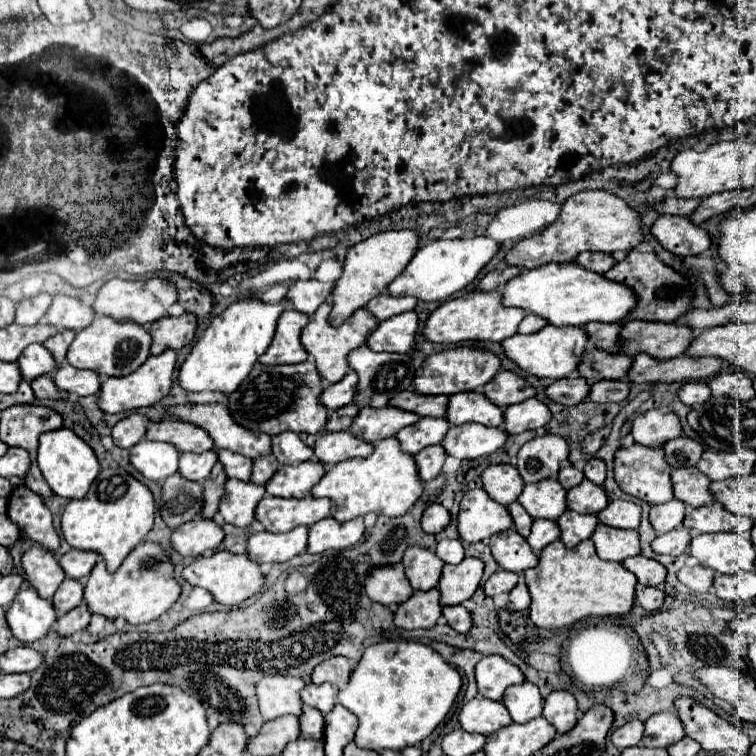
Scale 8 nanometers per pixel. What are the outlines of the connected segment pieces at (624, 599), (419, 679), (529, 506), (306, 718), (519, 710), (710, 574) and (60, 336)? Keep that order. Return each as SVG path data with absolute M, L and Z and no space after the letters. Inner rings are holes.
M590 539L574 549L566 549L562 541L554 541L542 549L540 565L528 569L524 575L532 595L530 619L544 629L568 627L588 615L624 615L634 605L636 575L628 573L620 563L602 561Z
M382 641L368 647L348 685L338 693L338 703L352 711L360 727L354 743L360 749L384 751L418 745L450 711L462 687L460 673L434 649L416 641Z
M544 479L540 483L524 485L518 503L534 519L558 519L560 513L566 511L566 489L558 483L558 479Z
M304 705L304 713L300 717L300 737L316 741L324 737L324 715L310 705Z
M524 681L520 685L512 685L506 689L504 705L510 711L514 723L526 723L542 715L544 699L534 683Z
M684 565L678 571L678 579L696 593L708 593L714 583L714 571L702 565Z
M62 329L62 331L58 331L54 337L50 337L48 341L44 341L44 347L48 349L48 351L52 351L52 355L54 355L54 359L56 359L56 363L58 363L58 367L64 363L64 357L66 357L66 349L70 347L70 343L72 343L72 339L74 339L74 331L68 331L68 329Z

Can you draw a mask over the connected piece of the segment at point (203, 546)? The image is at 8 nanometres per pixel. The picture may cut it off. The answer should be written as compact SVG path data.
M200 517L180 525L170 535L172 549L182 557L202 557L204 551L216 549L222 543L222 539L224 539L222 527L216 525L212 519Z

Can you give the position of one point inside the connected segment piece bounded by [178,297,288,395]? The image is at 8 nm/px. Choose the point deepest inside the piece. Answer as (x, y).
(220, 361)

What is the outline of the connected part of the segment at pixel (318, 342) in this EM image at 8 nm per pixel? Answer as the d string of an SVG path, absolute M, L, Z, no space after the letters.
M330 299L324 301L324 305L318 307L318 311L314 315L310 315L310 321L308 325L302 329L302 335L300 335L300 343L302 347L310 353L310 357L314 359L316 363L316 369L320 373L320 377L326 381L326 383L338 383L346 373L348 373L348 353L360 345L366 343L368 335L378 327L378 321L364 309L358 309L356 313L352 313L340 327L332 327L328 323L328 313L330 313L332 305L330 305Z

